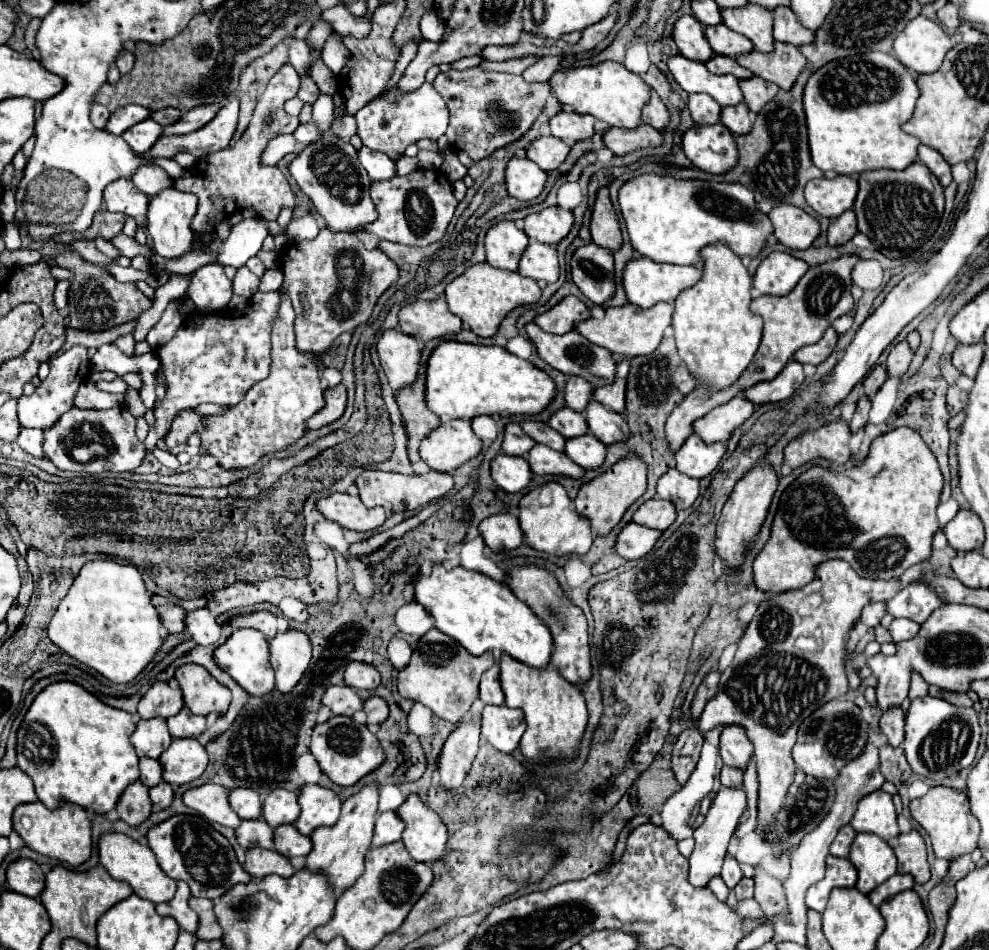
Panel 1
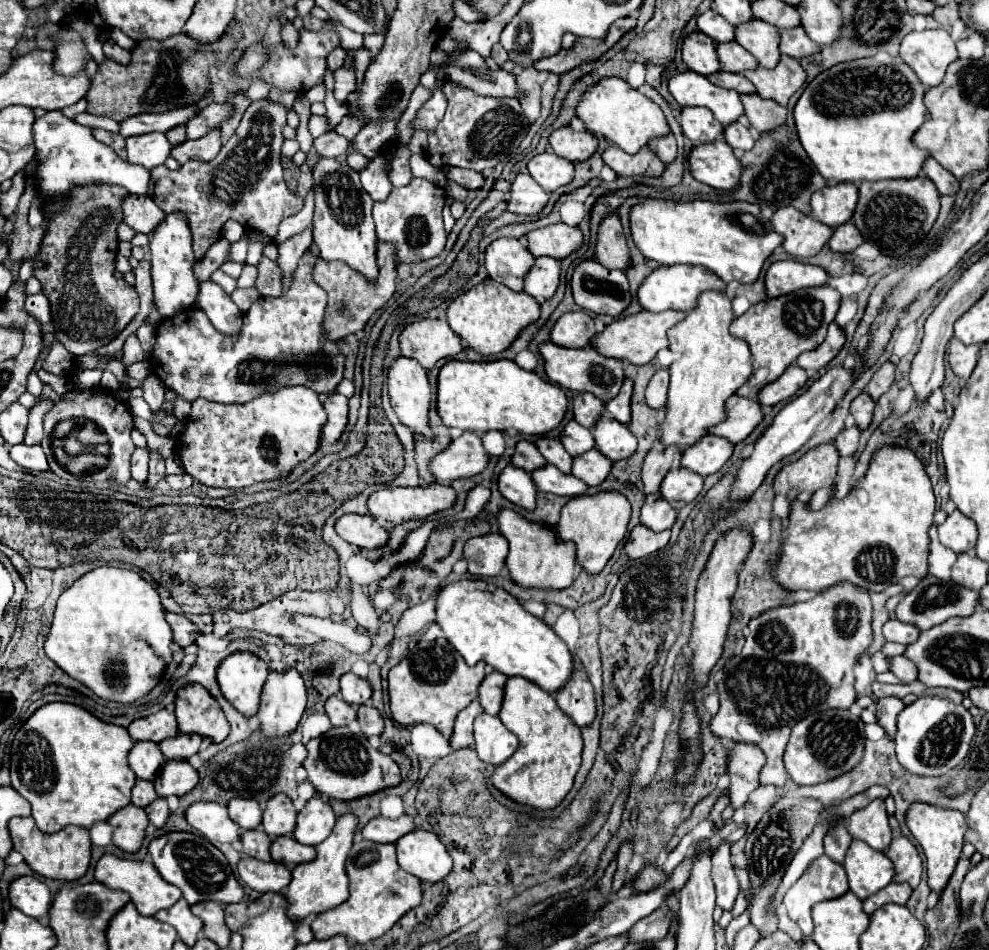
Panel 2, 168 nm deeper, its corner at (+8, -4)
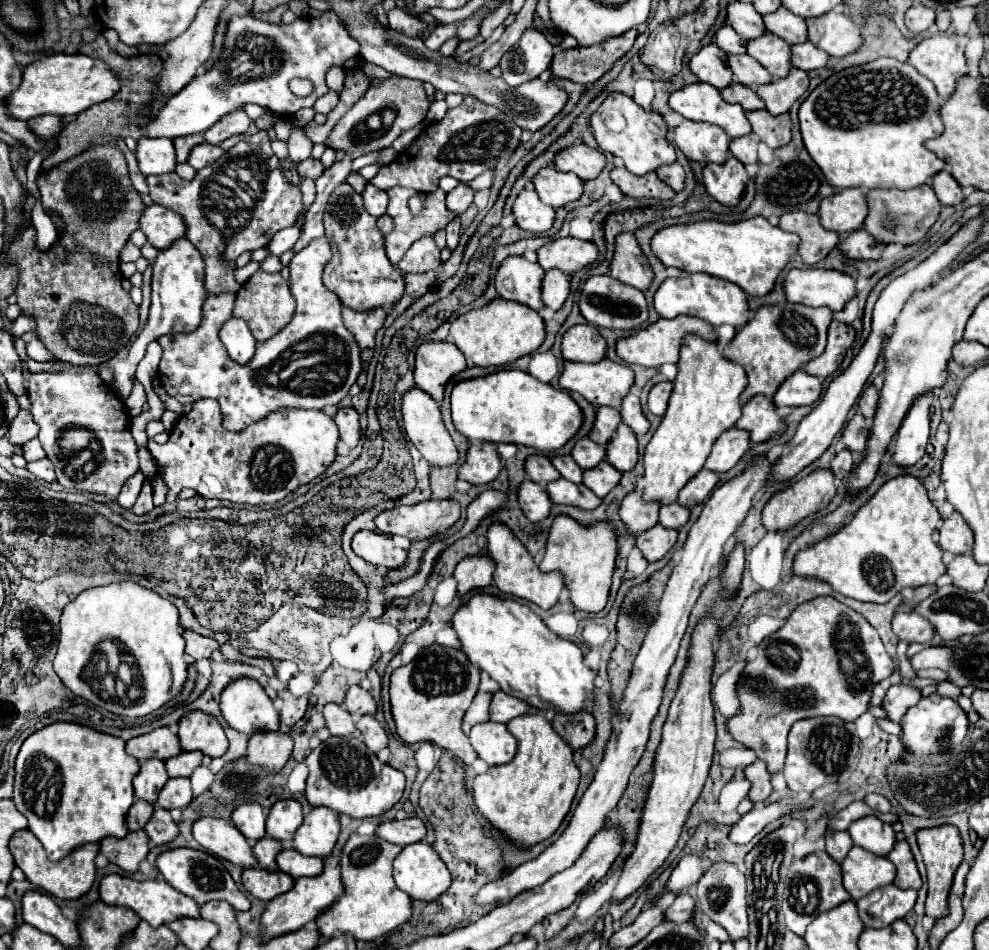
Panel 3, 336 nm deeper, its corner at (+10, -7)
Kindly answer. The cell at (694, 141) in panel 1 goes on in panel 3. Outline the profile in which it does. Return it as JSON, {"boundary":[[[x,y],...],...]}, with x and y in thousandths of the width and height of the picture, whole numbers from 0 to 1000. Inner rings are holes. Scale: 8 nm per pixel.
{"boundary":[[[740,163],[732,169],[732,174],[728,172],[712,174],[710,186],[714,201],[730,216],[746,216],[756,191],[752,174]]]}

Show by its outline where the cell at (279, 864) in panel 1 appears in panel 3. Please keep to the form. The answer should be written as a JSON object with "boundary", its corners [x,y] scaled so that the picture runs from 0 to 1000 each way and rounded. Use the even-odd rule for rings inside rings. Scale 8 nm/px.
{"boundary":[[[251,913],[245,919],[245,932],[261,946],[273,948],[283,940],[289,940],[297,932],[297,923],[285,917],[267,917],[263,913]]]}

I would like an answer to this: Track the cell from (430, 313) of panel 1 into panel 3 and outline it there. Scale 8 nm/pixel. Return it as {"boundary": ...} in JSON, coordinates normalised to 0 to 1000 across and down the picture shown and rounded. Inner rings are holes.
{"boundary":[[[431,359],[421,367],[419,403],[441,422],[447,422],[449,405],[467,388],[471,378],[457,359]]]}

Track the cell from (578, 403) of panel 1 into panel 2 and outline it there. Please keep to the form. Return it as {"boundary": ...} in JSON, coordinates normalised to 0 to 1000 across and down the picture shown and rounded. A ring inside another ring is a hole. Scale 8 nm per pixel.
{"boundary":[[[582,415],[580,419],[580,442],[590,451],[601,451],[605,440],[611,436],[611,423],[605,421],[601,415]]]}

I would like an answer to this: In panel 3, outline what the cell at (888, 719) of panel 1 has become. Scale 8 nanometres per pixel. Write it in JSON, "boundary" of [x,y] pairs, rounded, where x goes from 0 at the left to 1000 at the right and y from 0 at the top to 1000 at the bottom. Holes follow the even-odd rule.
{"boundary":[[[902,721],[898,727],[896,727],[896,734],[892,738],[892,746],[896,748],[898,757],[902,761],[910,761],[914,751],[918,748],[918,744],[926,742],[930,738],[930,727],[920,723],[920,721]]]}

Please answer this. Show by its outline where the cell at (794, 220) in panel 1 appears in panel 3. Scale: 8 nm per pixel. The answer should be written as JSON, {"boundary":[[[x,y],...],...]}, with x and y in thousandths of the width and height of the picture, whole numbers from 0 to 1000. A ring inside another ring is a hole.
{"boundary":[[[793,224],[789,228],[791,243],[805,245],[809,249],[807,256],[807,268],[815,279],[823,279],[829,273],[833,273],[845,258],[847,258],[847,247],[843,243],[837,243],[829,237],[825,226],[817,224]]]}

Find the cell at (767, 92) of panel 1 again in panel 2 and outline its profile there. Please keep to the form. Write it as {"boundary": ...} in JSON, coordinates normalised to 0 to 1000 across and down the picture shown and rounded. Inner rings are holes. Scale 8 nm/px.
{"boundary":[[[766,99],[762,101],[748,101],[754,122],[760,131],[760,135],[764,135],[768,141],[775,139],[783,139],[787,137],[793,128],[795,128],[795,120],[797,116],[789,109],[783,109],[783,105],[770,105]]]}

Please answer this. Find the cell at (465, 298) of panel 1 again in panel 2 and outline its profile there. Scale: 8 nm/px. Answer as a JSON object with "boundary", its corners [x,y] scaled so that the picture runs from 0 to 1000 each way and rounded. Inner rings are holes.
{"boundary":[[[491,293],[491,297],[479,301],[469,307],[453,322],[453,341],[455,345],[469,358],[473,366],[487,375],[502,375],[516,366],[516,362],[524,356],[524,352],[546,335],[544,318],[532,307],[520,307],[508,299],[499,299],[499,295]]]}

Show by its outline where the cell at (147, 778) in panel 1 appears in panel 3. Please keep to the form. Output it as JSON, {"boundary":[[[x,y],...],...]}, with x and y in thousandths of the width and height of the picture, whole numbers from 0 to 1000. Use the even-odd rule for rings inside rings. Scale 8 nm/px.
{"boundary":[[[138,841],[135,847],[129,854],[129,873],[138,875],[138,873],[146,873],[146,866],[152,862],[156,849],[152,849],[152,845],[146,845],[144,841]]]}

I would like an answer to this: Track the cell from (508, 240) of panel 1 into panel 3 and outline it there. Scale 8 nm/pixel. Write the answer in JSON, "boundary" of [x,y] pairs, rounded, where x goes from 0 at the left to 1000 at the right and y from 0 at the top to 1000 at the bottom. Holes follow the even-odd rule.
{"boundary":[[[516,268],[508,275],[499,289],[502,306],[510,315],[518,315],[538,325],[546,325],[550,321],[546,315],[548,289],[550,283],[544,277],[536,277],[524,268]]]}

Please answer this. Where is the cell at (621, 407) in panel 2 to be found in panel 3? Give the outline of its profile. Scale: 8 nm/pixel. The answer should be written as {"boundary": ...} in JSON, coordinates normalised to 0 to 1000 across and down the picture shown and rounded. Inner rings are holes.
{"boundary":[[[635,414],[631,418],[631,424],[629,424],[629,431],[627,431],[627,437],[629,437],[629,443],[643,456],[643,458],[651,458],[655,454],[655,443],[647,431],[647,422],[641,414]]]}

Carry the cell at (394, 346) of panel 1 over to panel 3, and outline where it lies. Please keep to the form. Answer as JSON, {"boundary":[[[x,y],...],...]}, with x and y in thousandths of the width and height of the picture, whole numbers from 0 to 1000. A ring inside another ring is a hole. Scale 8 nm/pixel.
{"boundary":[[[421,405],[417,409],[413,409],[406,416],[406,437],[408,437],[408,454],[413,458],[413,462],[423,471],[423,475],[427,477],[427,481],[439,489],[439,492],[449,492],[449,489],[457,489],[463,483],[463,475],[459,471],[457,460],[453,458],[449,445],[447,445],[447,437],[445,437],[445,426],[435,420],[435,416],[431,416],[429,412],[425,412]]]}

